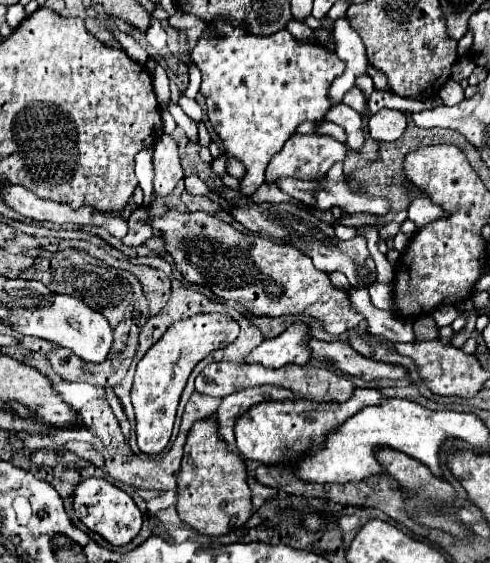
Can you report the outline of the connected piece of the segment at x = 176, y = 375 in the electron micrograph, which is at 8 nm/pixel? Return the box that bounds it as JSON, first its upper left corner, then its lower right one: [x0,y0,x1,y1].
[132,315,238,455]

